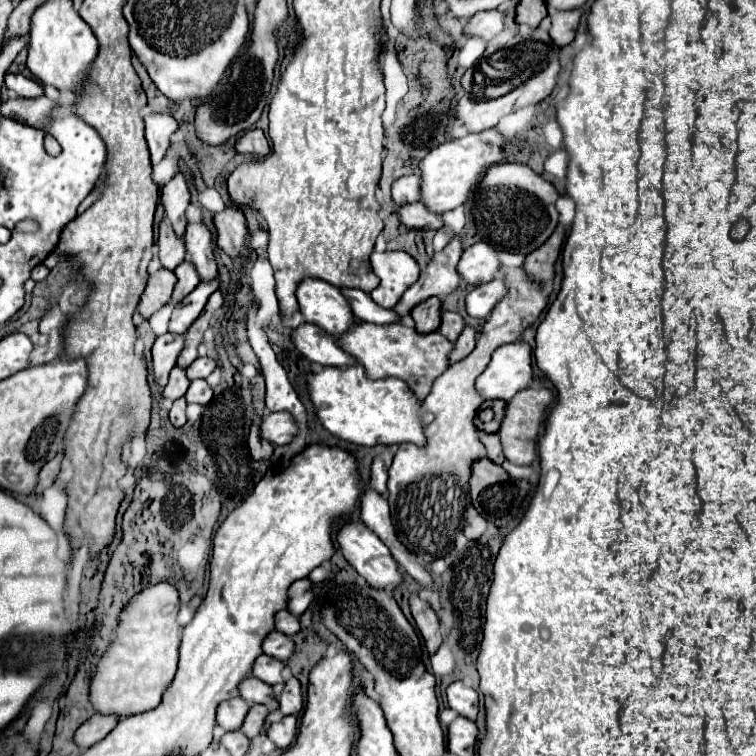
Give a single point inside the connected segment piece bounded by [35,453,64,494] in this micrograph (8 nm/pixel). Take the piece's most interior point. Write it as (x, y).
(48, 473)

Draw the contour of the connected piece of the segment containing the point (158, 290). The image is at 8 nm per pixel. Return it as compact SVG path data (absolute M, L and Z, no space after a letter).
M158 269L156 273L148 275L144 293L140 295L140 301L138 301L138 311L144 317L150 317L154 311L164 307L170 301L174 283L176 283L176 275L168 269Z

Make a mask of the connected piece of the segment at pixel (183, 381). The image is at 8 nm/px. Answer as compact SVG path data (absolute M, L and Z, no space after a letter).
M174 367L174 369L170 371L170 379L168 379L168 385L164 387L162 395L164 395L166 399L172 399L172 401L174 401L174 399L178 399L178 397L182 397L182 395L186 393L188 385L190 385L190 381L186 379L184 369Z

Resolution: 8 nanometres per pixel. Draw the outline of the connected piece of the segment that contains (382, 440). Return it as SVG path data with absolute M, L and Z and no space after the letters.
M358 363L344 367L324 367L318 373L306 375L310 401L322 427L342 441L356 445L398 445L404 441L424 445L422 427L430 423L432 415L418 413L418 401L402 379L368 379L364 367Z

